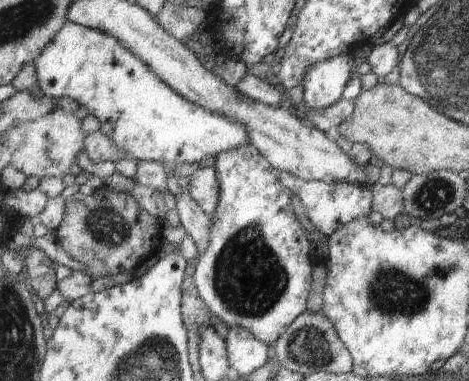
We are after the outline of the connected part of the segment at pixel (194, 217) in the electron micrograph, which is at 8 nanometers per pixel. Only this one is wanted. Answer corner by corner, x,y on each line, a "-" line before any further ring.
184,190
175,196
176,210
178,211
181,225
187,235
193,239
199,255
205,253
209,247
209,232
212,218
191,199
190,192

